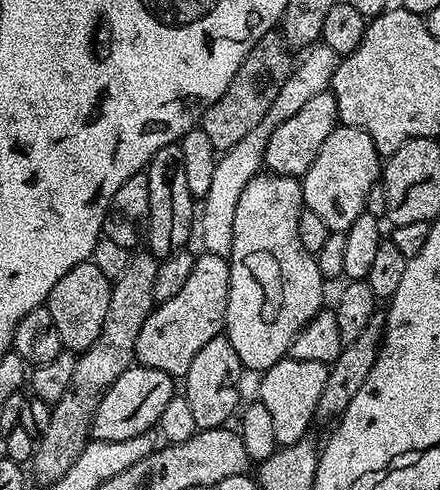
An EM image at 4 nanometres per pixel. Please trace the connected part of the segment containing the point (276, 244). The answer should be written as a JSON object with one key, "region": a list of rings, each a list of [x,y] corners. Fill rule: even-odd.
{"region":[[[261,171],[256,177],[249,179],[245,191],[241,191],[241,199],[237,202],[237,212],[233,214],[233,247],[229,258],[231,263],[231,286],[229,287],[225,336],[229,339],[229,343],[233,343],[233,351],[237,351],[237,359],[241,359],[244,370],[256,369],[256,371],[262,371],[283,360],[284,357],[290,354],[293,339],[297,339],[297,335],[303,330],[305,323],[309,323],[309,319],[313,319],[313,315],[317,315],[319,310],[324,308],[323,285],[325,285],[325,278],[319,270],[316,254],[305,251],[305,247],[301,247],[301,239],[297,235],[297,219],[303,208],[305,206],[300,178],[289,177],[287,174],[278,171]]]}

